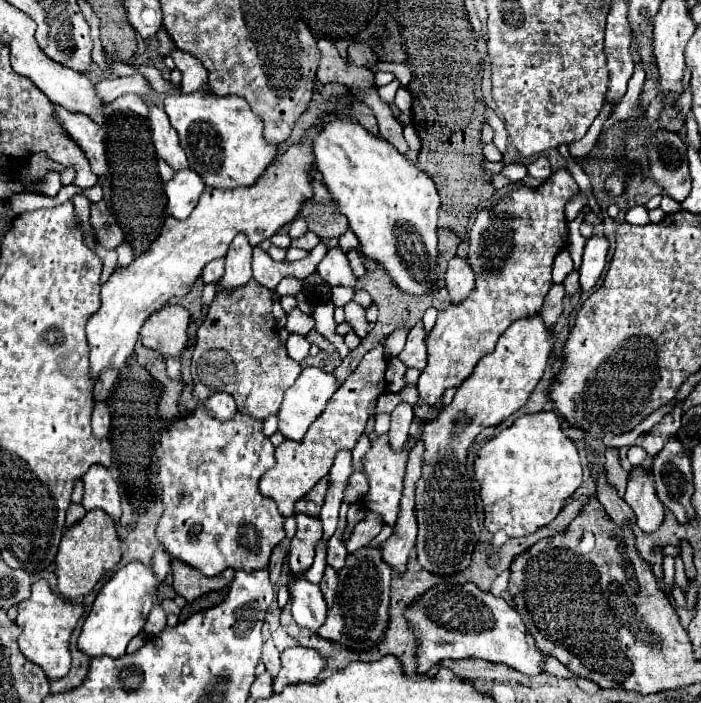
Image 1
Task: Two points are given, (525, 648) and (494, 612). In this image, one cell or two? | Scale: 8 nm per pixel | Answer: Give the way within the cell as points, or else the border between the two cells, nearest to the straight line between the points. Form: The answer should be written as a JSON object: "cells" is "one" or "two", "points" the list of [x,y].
{"cells":"one","points":[[504,634]]}

